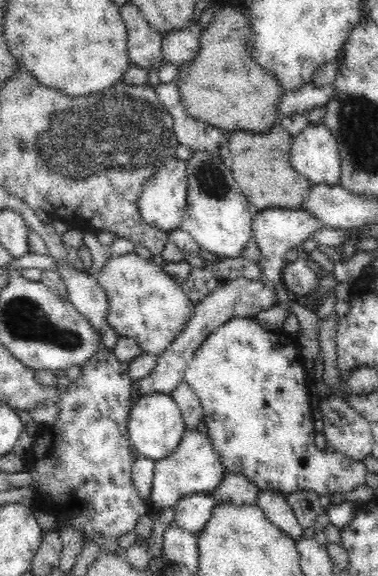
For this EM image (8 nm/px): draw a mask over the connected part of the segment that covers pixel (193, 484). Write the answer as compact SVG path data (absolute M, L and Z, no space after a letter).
M196 428L193 431L186 429L179 447L172 455L155 461L153 476L154 483L152 485L154 487L151 489L150 499L154 501L154 505L158 505L162 509L174 509L183 497L196 494L210 495L220 485L225 475L217 461L216 452L212 449L212 443L208 441L208 436L204 435L201 428Z

